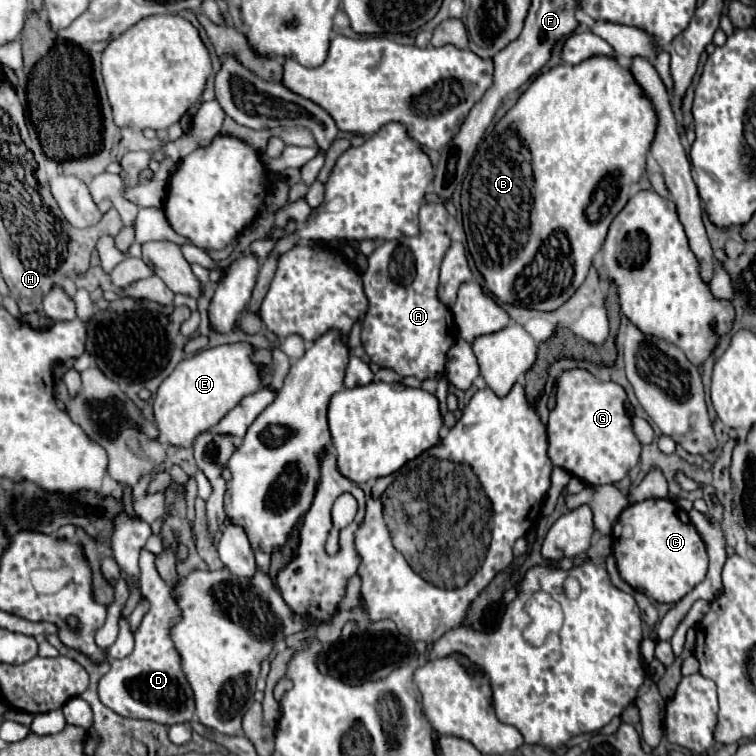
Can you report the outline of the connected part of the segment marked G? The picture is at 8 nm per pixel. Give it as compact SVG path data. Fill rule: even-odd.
M569 369L557 383L557 405L549 415L549 457L555 467L563 467L597 487L621 481L639 461L641 443L631 429L625 411L627 393L613 381L597 381L585 369Z

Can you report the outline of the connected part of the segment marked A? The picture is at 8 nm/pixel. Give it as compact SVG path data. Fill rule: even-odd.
M427 203L421 207L421 233L417 237L401 237L397 241L383 241L369 255L369 267L363 273L365 295L369 299L369 311L361 323L361 343L365 353L379 367L393 369L399 375L413 375L417 379L439 379L445 373L445 359L453 341L453 317L451 311L437 297L439 265L443 253L451 245L451 231L455 219L441 203Z

